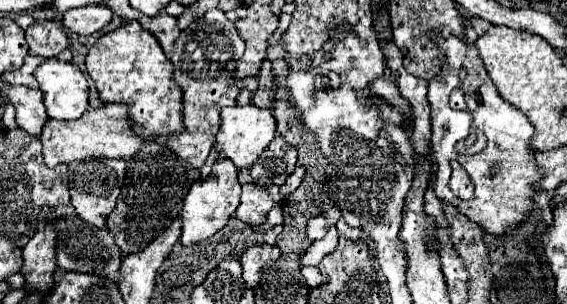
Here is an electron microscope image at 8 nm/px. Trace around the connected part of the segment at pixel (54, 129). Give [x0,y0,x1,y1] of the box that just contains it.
[40,104,144,168]

